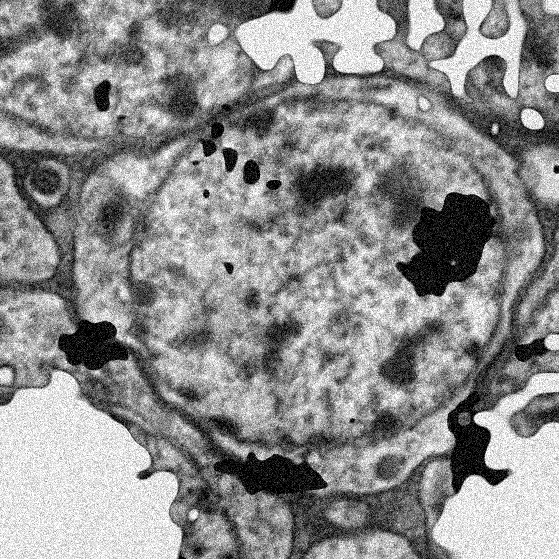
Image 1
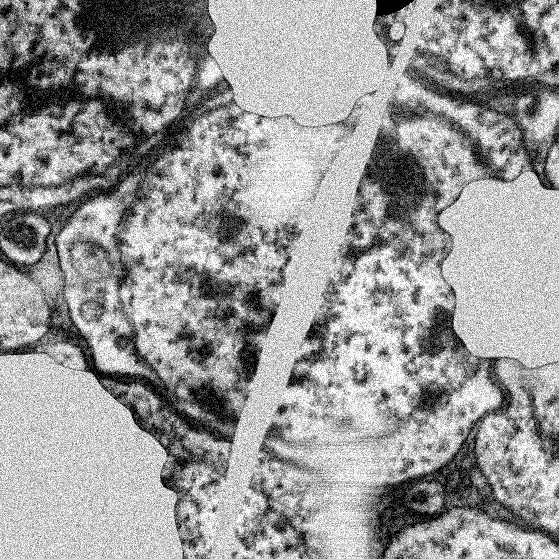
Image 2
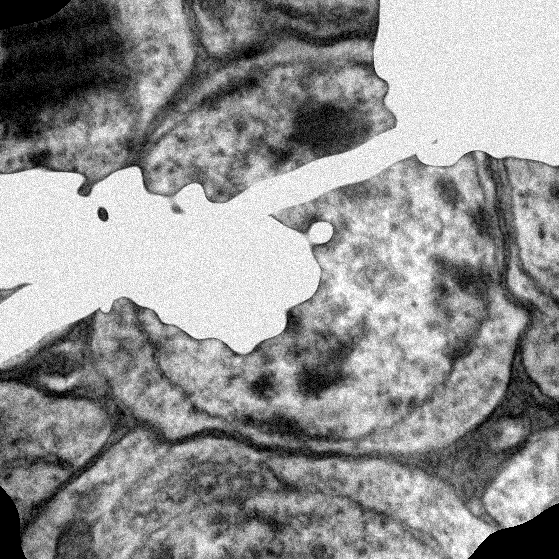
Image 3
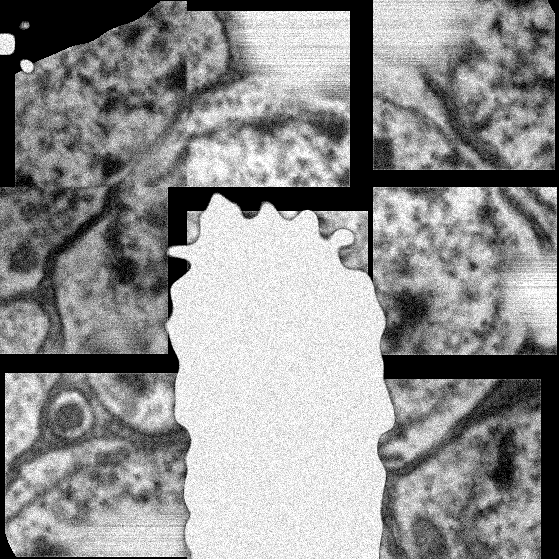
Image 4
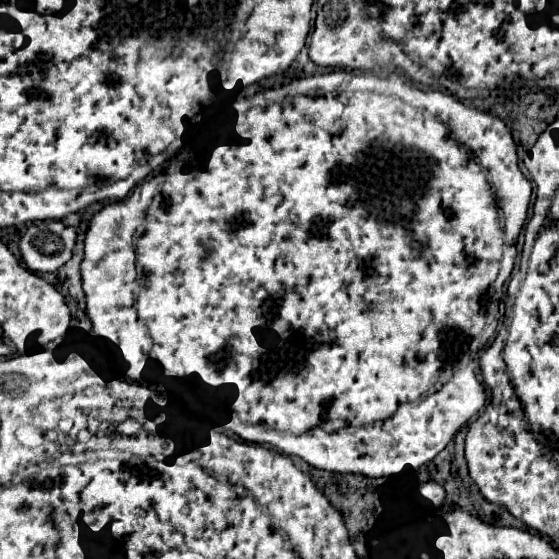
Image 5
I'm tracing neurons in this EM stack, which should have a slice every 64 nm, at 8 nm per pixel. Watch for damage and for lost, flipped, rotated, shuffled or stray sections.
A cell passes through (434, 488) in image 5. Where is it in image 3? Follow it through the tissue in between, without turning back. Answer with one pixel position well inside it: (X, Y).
(509, 433)

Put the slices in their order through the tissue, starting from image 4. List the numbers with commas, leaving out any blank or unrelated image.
4, 1, 2, 3, 5

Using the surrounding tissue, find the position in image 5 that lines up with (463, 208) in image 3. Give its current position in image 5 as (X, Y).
(474, 273)

